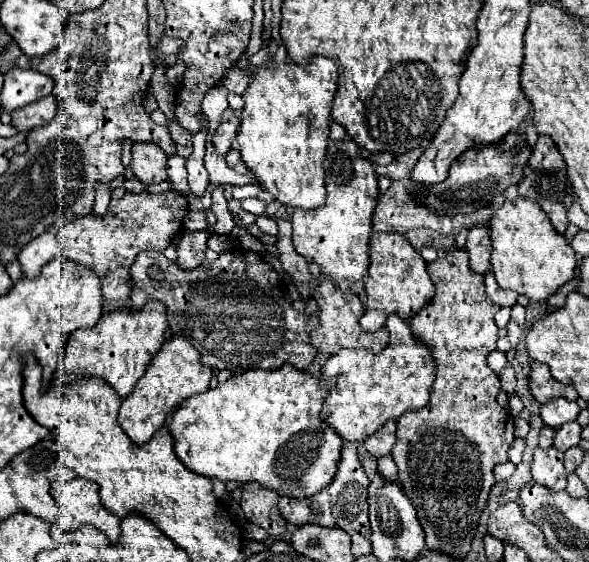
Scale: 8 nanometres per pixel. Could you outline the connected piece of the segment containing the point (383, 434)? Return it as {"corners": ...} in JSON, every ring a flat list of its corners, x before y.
{"corners":[[386,422,380,430,374,432,374,436,370,434,366,438,364,446,372,456,380,458,384,454,390,454,392,446,394,446,394,436,396,436,396,422]]}

